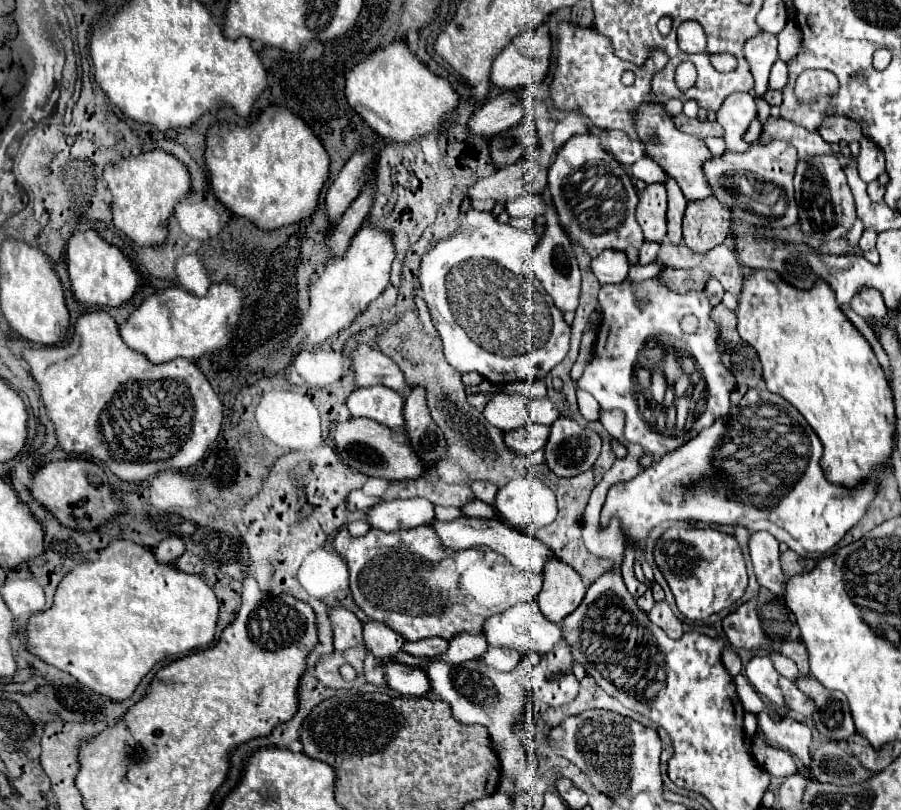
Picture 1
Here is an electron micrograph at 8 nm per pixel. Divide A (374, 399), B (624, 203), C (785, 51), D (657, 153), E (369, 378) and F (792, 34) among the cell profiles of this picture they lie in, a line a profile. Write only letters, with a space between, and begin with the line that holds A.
A
B
C F
D
E

